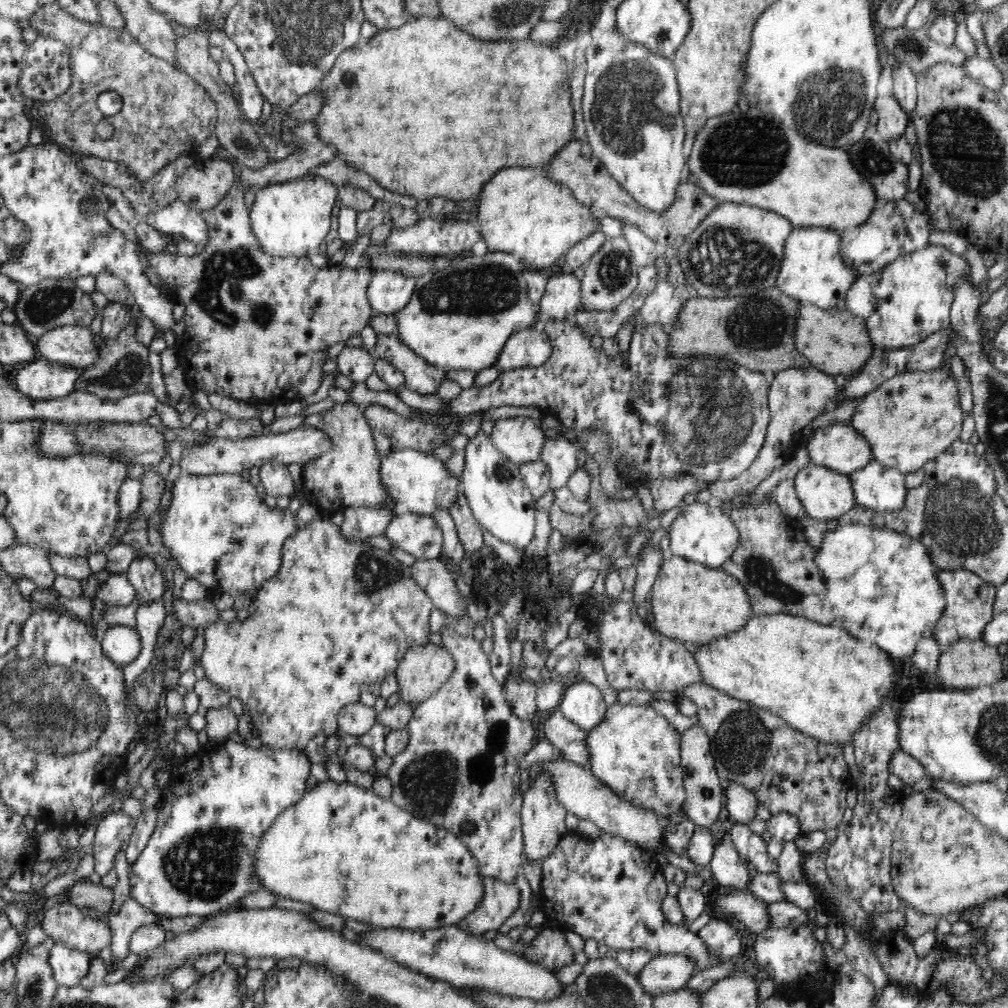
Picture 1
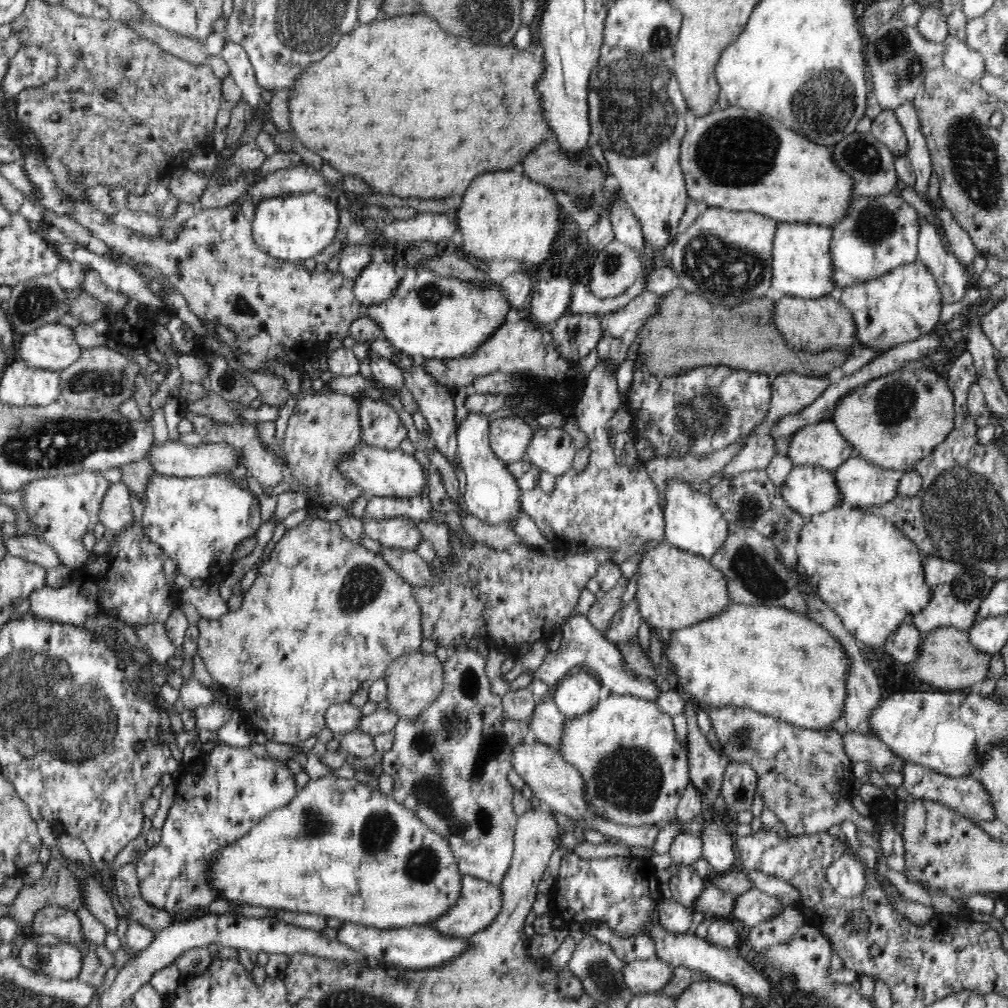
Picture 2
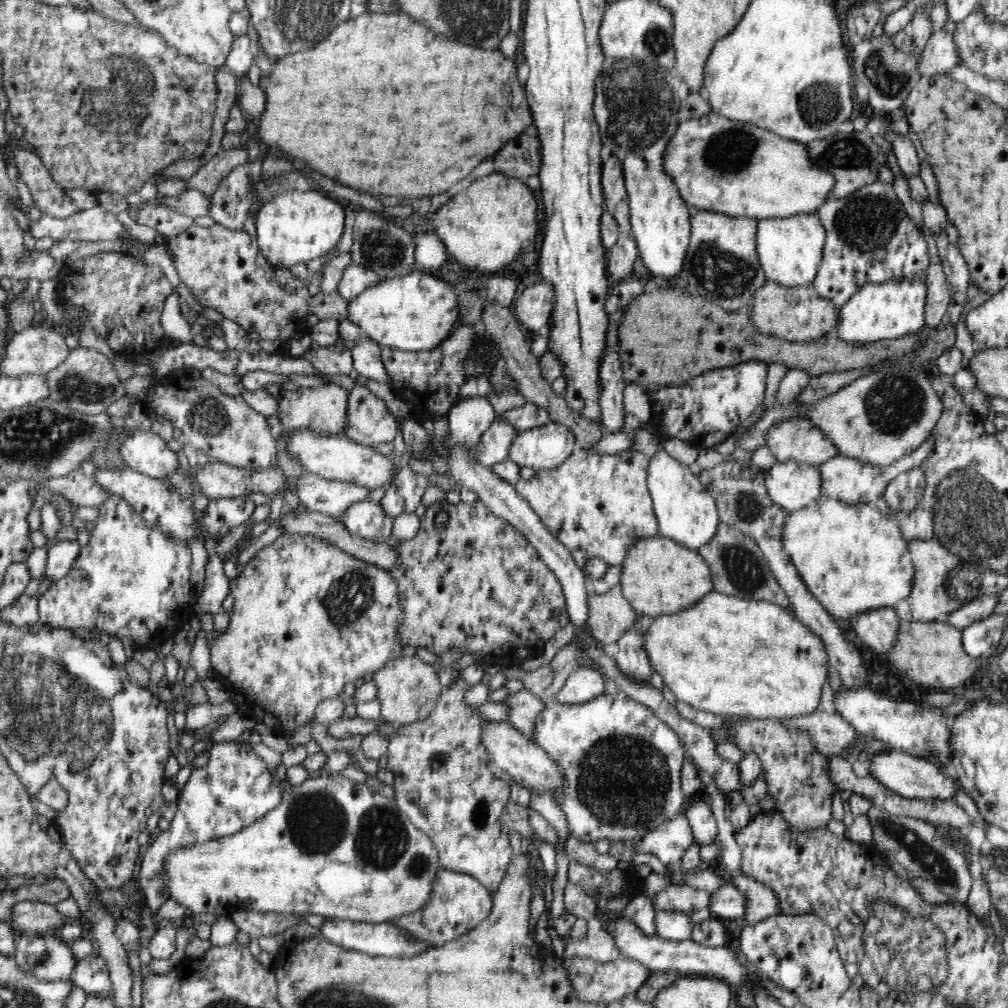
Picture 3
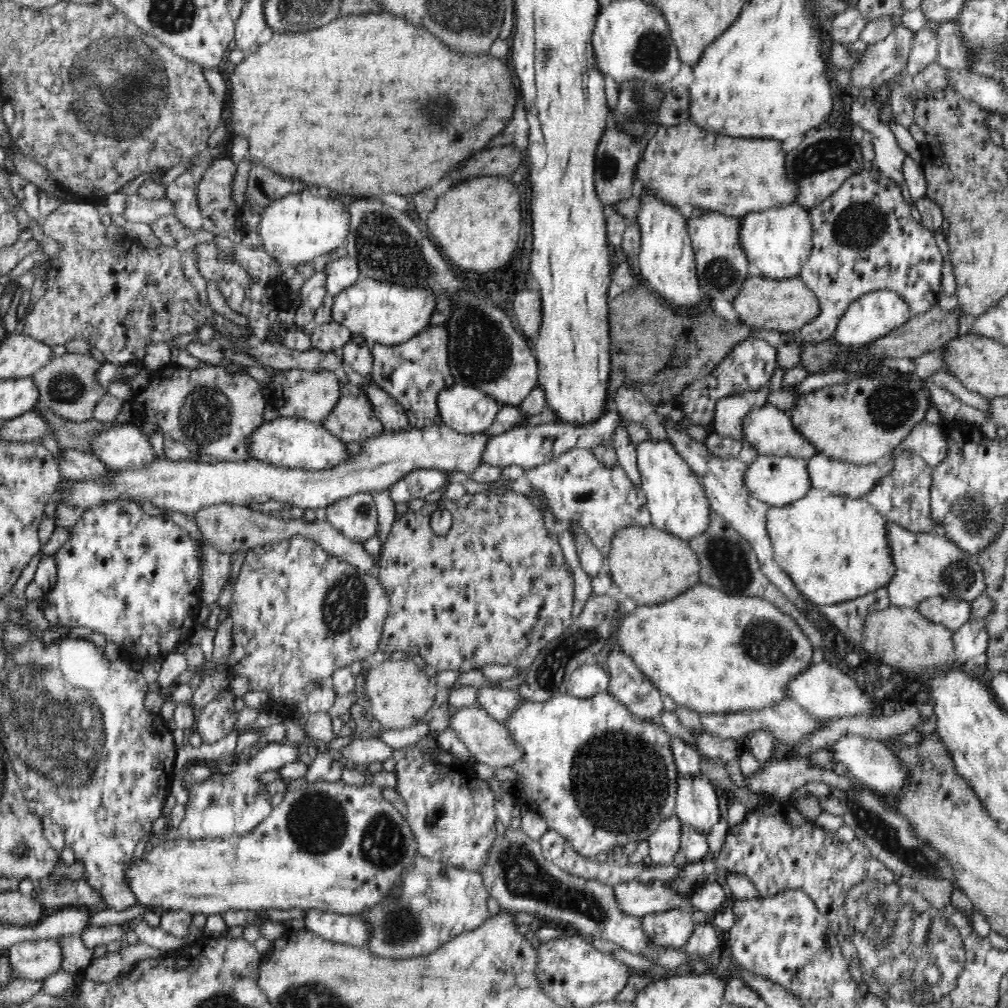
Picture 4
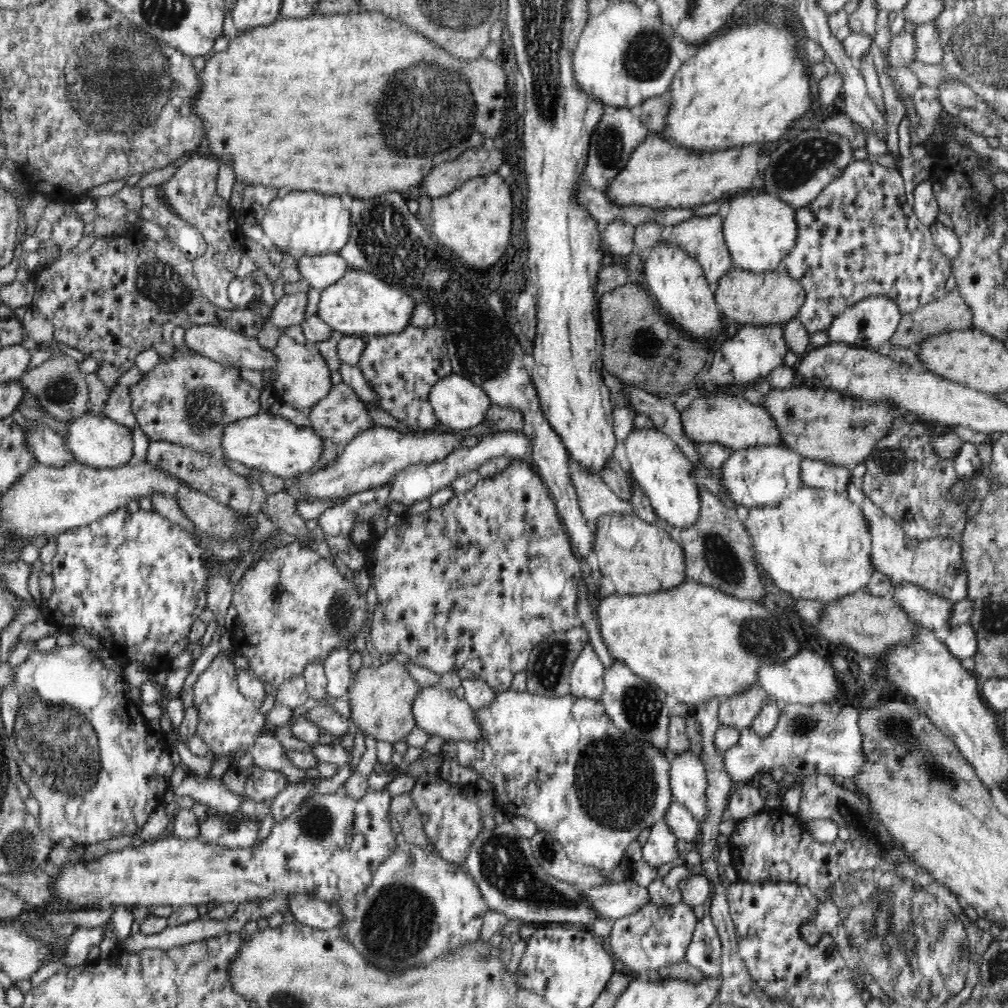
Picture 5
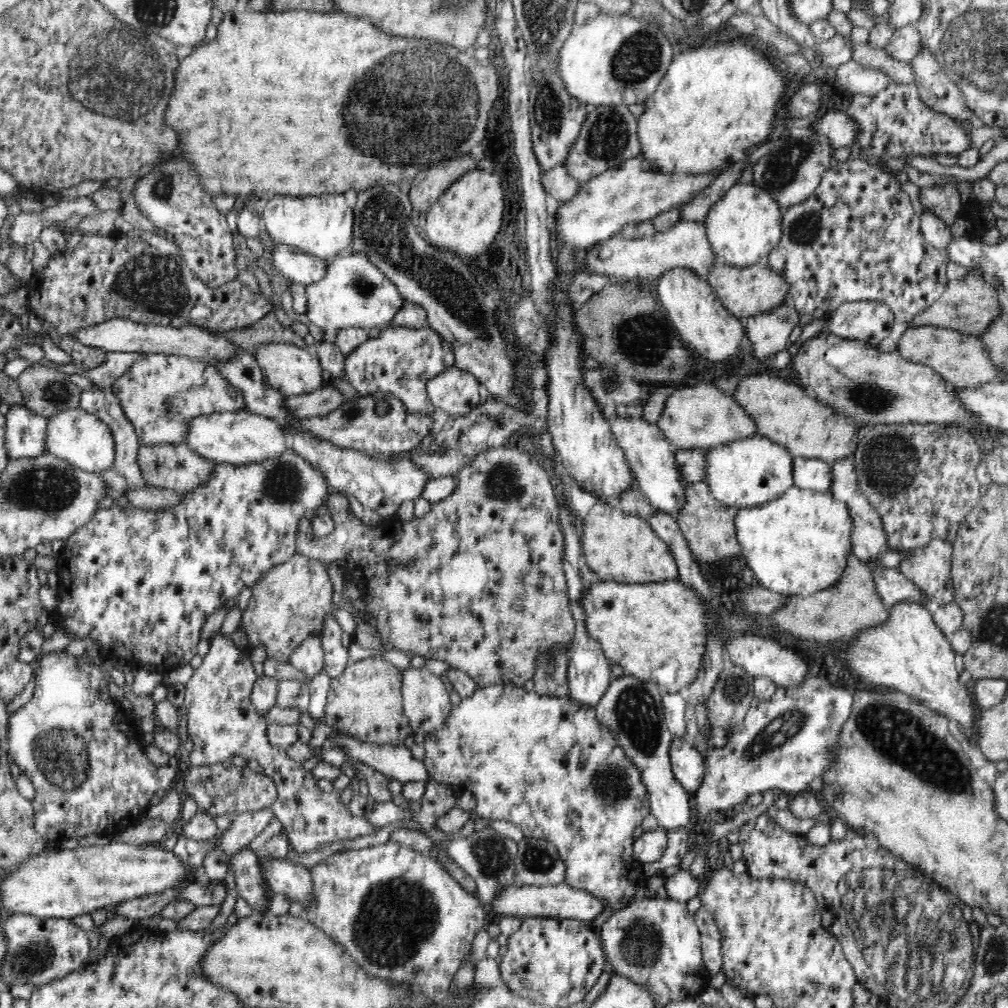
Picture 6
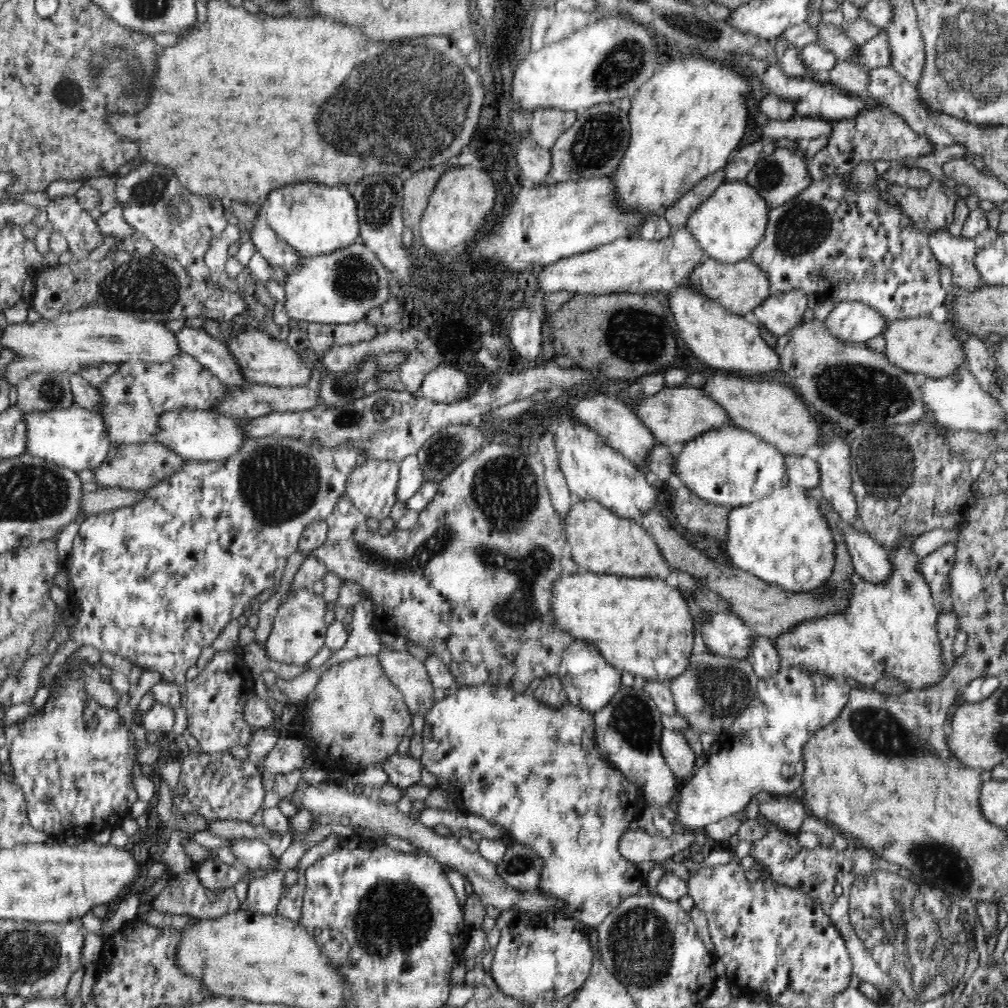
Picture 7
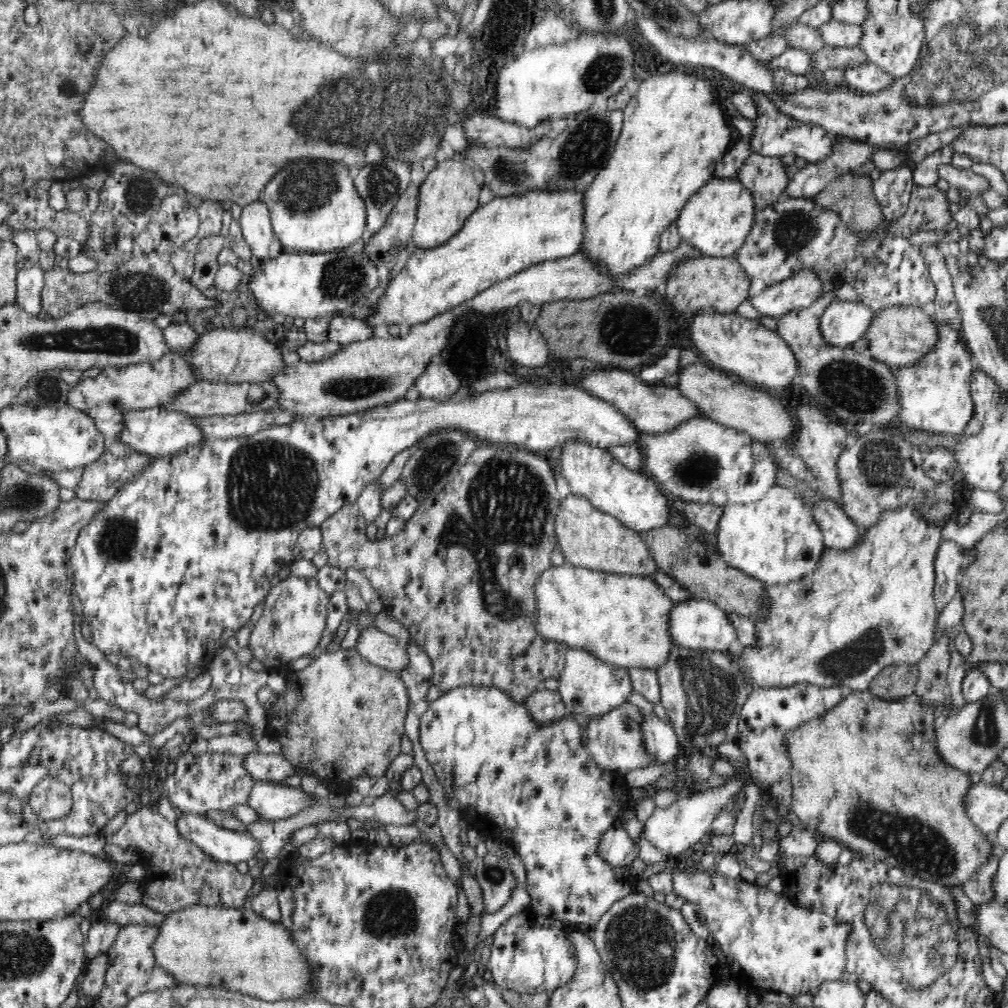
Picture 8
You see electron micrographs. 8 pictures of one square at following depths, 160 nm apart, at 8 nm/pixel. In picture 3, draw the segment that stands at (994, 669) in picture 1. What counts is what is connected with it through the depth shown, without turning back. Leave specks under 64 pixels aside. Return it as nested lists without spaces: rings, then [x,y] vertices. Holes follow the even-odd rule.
[[[943,620],[902,622],[887,658],[898,670],[905,672],[910,680],[946,691],[954,691],[965,685],[966,680],[972,678],[985,663],[983,658],[966,654],[962,646],[961,629]]]

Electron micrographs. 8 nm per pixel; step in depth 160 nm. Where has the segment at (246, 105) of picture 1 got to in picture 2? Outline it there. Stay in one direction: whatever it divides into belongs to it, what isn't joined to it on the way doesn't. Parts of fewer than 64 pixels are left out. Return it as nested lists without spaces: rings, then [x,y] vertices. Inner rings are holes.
[[[226,40],[224,50],[220,56],[229,67],[228,76],[232,77],[240,87],[245,103],[252,111],[257,112],[262,91],[260,91],[260,85],[258,85],[254,68],[250,63],[246,50],[240,44]]]

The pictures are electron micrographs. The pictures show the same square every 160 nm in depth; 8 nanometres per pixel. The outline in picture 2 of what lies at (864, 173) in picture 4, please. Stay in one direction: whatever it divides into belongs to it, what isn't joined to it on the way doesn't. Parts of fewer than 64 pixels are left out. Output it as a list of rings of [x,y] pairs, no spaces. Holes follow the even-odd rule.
[[[855,195],[847,204],[845,215],[831,226],[831,282],[833,288],[837,288],[837,293],[853,284],[886,275],[918,260],[918,211],[902,199],[901,195]]]

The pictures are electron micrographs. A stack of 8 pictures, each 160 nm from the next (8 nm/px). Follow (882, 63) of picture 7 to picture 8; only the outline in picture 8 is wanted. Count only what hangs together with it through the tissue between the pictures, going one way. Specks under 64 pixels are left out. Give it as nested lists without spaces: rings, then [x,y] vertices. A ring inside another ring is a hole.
[[[825,46],[821,50],[813,53],[813,68],[810,70],[812,76],[818,72],[825,72],[827,69],[838,68],[844,70],[846,66],[866,65],[868,61],[864,53],[857,47],[832,48]]]

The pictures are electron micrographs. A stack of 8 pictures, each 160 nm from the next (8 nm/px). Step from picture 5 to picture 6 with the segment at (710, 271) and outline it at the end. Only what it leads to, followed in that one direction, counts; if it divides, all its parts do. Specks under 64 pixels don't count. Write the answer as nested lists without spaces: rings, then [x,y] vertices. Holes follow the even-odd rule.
[[[678,221],[670,227],[668,232],[662,232],[651,238],[632,238],[630,240],[621,238],[619,235],[594,246],[594,250],[585,254],[584,270],[590,274],[602,274],[614,277],[617,283],[634,282],[634,278],[644,280],[660,279],[672,270],[692,271],[701,279],[706,279],[707,274],[718,261],[714,251],[710,250],[710,243],[706,240],[703,232],[703,221]]]

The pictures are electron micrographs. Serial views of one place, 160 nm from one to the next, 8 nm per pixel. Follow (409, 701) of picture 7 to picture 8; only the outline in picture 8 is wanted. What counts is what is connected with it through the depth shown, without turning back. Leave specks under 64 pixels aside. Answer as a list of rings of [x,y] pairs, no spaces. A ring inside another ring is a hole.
[[[372,626],[360,632],[355,646],[366,660],[400,675],[408,664],[408,653],[395,637],[384,633],[380,627]]]

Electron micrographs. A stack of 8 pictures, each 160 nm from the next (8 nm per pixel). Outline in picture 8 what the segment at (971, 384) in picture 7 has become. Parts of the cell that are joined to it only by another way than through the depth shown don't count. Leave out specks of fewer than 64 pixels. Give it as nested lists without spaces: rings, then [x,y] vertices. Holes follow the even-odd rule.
[[[942,320],[942,322],[938,322],[938,328],[935,328],[935,332],[937,332],[937,337],[933,347],[924,353],[919,360],[916,360],[914,365],[898,365],[900,367],[900,370],[896,372],[898,386],[895,386],[895,382],[893,382],[897,406],[899,406],[895,413],[900,418],[900,422],[910,426],[910,429],[959,435],[966,428],[967,421],[970,420],[971,414],[974,412],[974,407],[971,404],[970,381],[975,364],[966,343],[960,340],[958,330],[954,330],[952,326],[948,326]]]

